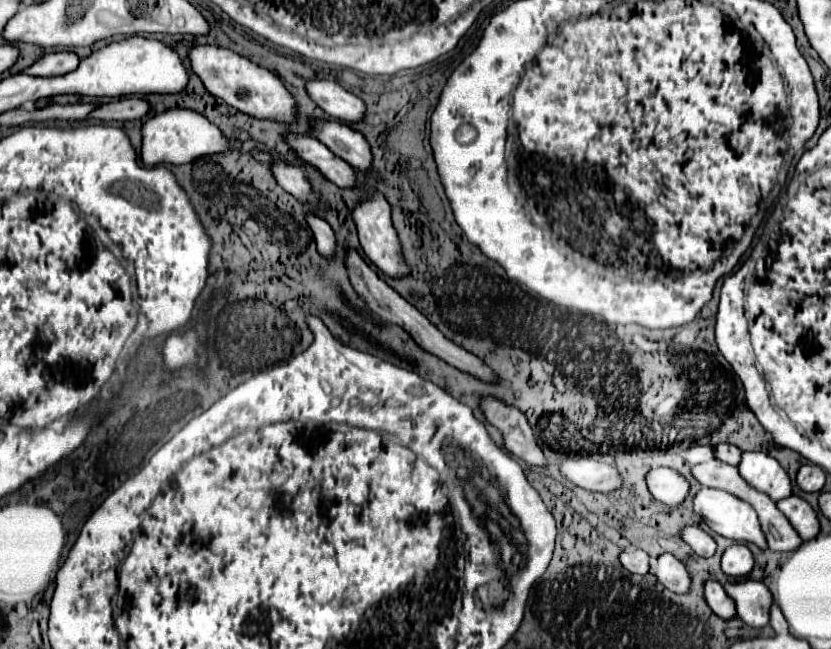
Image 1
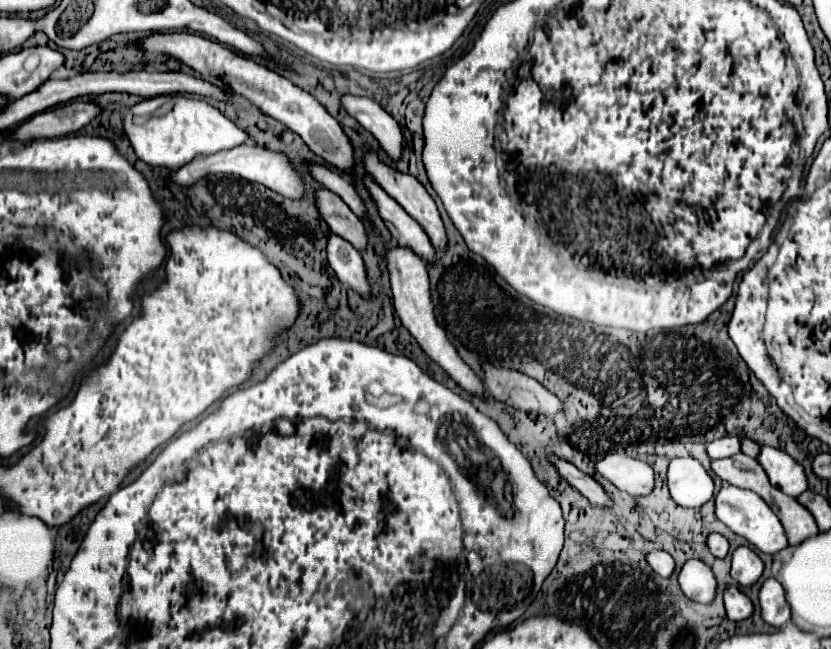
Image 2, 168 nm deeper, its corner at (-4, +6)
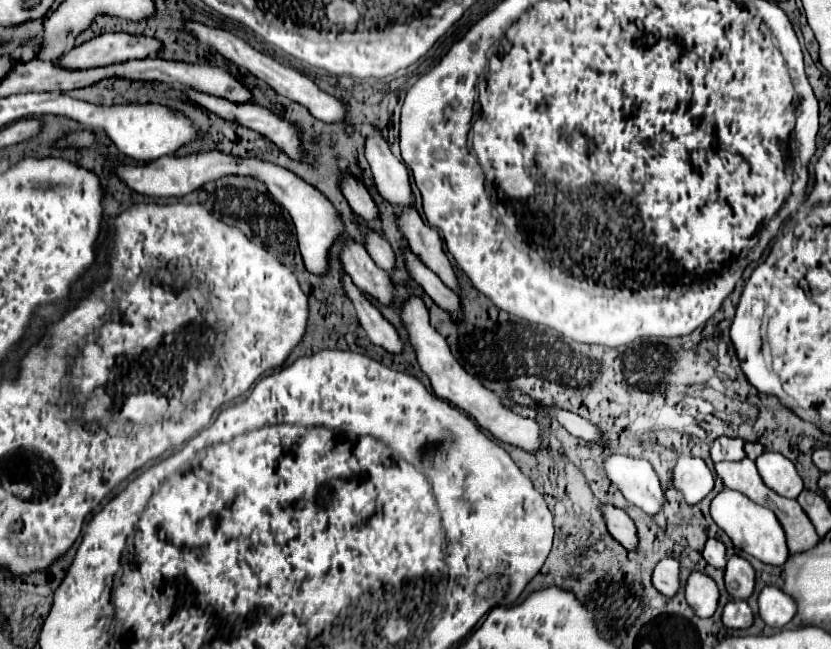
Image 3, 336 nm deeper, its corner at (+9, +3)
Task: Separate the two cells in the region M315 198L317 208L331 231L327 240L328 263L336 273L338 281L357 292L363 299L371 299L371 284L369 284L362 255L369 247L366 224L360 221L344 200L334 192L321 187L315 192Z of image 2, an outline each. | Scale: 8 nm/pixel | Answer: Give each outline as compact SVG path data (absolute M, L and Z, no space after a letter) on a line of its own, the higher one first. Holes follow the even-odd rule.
M324 187L315 192L315 198L317 208L331 233L347 240L357 252L361 254L367 252L369 234L367 234L366 224L358 219L344 200Z
M334 233L327 240L328 263L338 281L357 292L363 299L371 299L371 284L364 265L363 255Z

